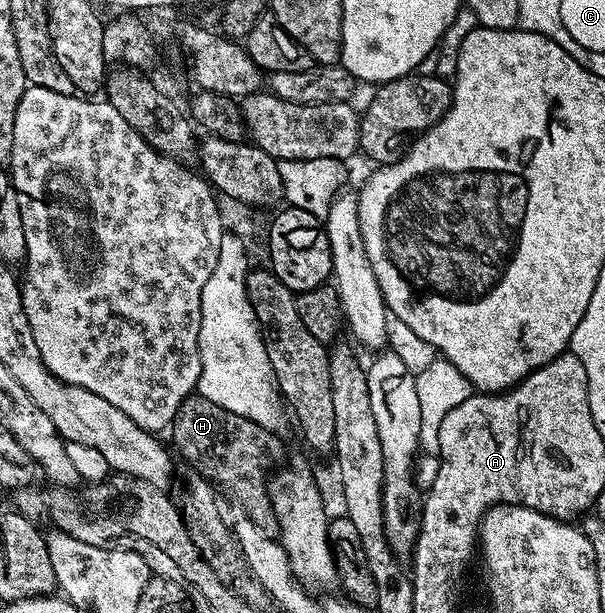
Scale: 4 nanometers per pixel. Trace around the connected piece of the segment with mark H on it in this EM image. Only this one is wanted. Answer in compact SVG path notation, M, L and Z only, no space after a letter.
M197 394L190 395L180 406L172 425L173 432L173 447L176 452L178 447L179 454L198 471L195 473L213 482L221 491L223 488L231 496L229 499L242 507L252 522L256 522L256 526L260 526L262 533L277 537L278 519L270 501L268 481L276 466L283 463L283 437Z

